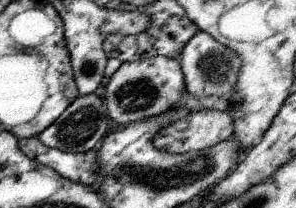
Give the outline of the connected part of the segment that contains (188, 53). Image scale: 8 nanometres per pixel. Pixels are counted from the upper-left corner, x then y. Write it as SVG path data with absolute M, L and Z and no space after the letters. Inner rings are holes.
M196 31L196 34L181 48L178 62L183 74L185 90L191 97L197 99L215 97L226 102L232 98L241 60L238 53L231 48L222 46L204 31Z

